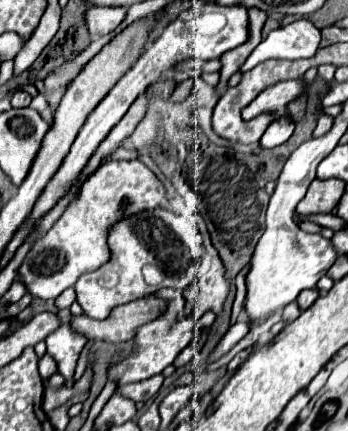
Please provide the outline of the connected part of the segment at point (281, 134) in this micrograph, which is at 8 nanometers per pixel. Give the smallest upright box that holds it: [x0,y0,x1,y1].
[260,118,296,149]

